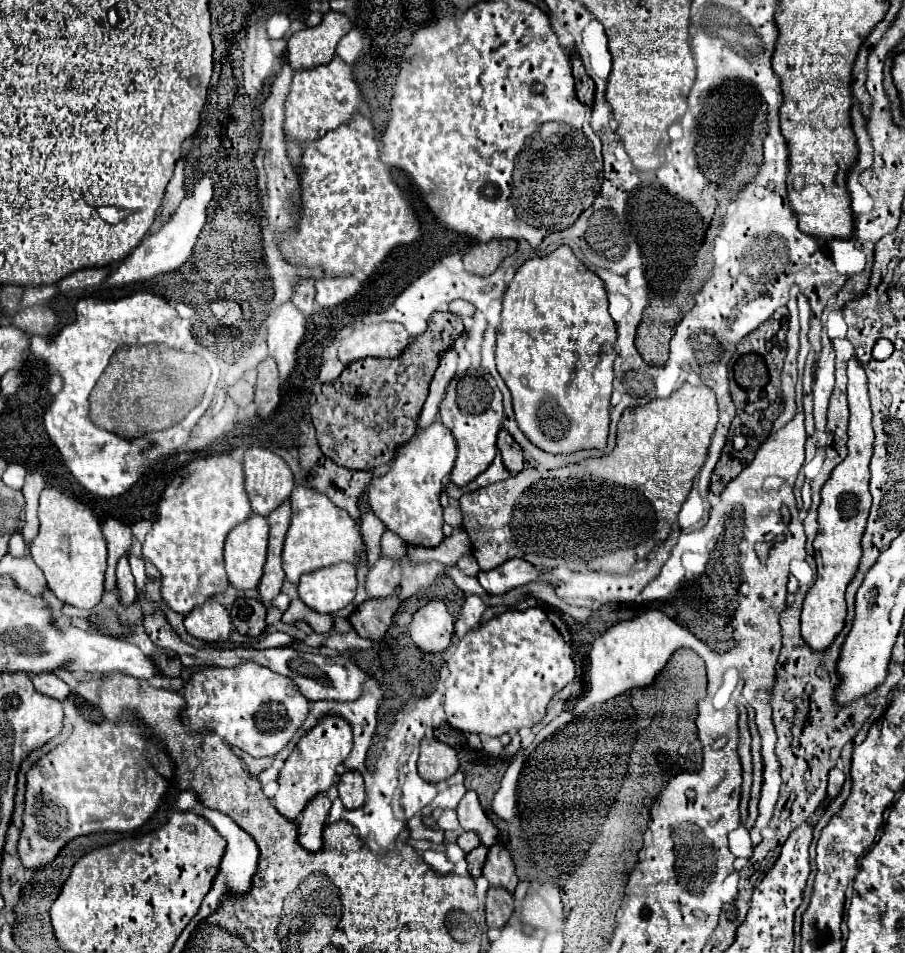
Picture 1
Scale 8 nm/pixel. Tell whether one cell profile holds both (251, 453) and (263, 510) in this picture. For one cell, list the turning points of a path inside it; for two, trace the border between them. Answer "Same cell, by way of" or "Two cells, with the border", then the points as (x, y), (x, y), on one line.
Same cell, by way of (268, 464), (268, 507)

